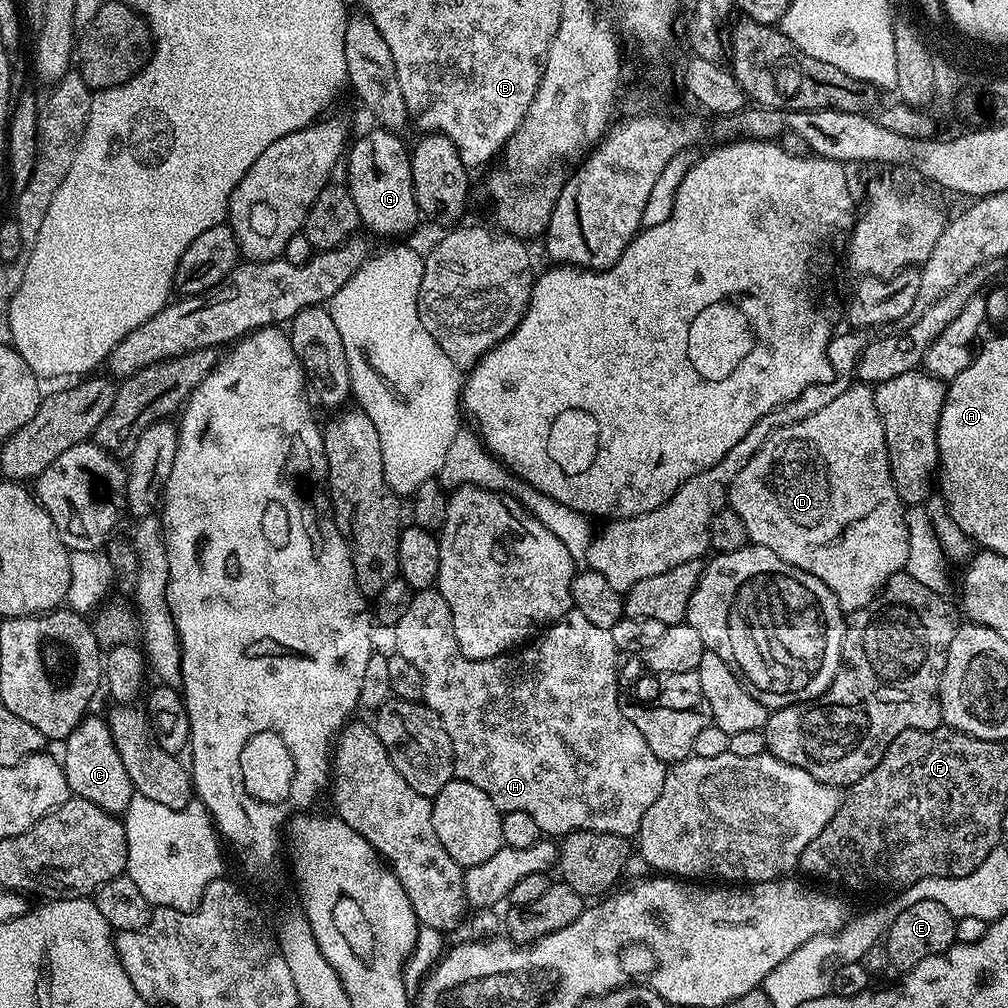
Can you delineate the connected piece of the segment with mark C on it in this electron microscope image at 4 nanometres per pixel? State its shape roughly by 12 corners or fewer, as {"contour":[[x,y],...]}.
{"contour":[[103,715],[63,741],[69,793],[122,814],[134,789]]}

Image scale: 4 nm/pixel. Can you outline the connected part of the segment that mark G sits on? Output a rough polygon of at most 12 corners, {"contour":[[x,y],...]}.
{"contour":[[379,126],[351,141],[360,223],[400,236],[422,220],[409,145]]}

